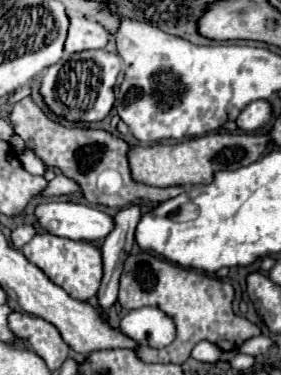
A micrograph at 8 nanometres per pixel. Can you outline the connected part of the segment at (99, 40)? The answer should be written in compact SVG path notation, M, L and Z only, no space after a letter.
M71 21L65 51L81 53L89 49L105 49L109 41L109 31L97 21Z

